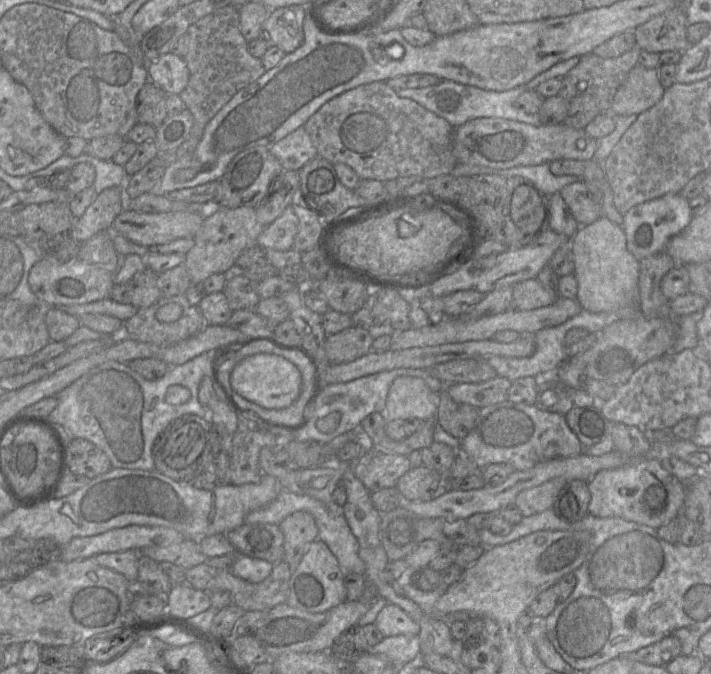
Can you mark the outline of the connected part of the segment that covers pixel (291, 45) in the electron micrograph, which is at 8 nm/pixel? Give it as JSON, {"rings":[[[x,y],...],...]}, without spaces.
{"rings":[[[292,5],[270,9],[262,23],[258,39],[267,47],[277,46],[285,54],[295,51],[304,41],[305,6]]]}

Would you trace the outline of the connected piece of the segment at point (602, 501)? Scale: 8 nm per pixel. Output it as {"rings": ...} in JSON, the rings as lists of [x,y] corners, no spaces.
{"rings":[[[644,459],[636,464],[596,473],[589,481],[591,500],[588,514],[596,517],[620,517],[658,530],[679,515],[687,485],[664,469],[657,459]]]}

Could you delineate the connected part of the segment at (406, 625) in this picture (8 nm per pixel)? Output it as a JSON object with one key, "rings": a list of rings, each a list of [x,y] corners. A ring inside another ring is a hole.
{"rings":[[[388,603],[379,611],[374,625],[384,638],[398,635],[418,635],[419,625],[401,608]]]}

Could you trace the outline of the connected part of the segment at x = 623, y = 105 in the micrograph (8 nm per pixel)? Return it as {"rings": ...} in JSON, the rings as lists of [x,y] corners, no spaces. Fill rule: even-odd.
{"rings":[[[636,65],[616,92],[610,112],[620,116],[638,116],[658,103],[664,92],[657,69]]]}

